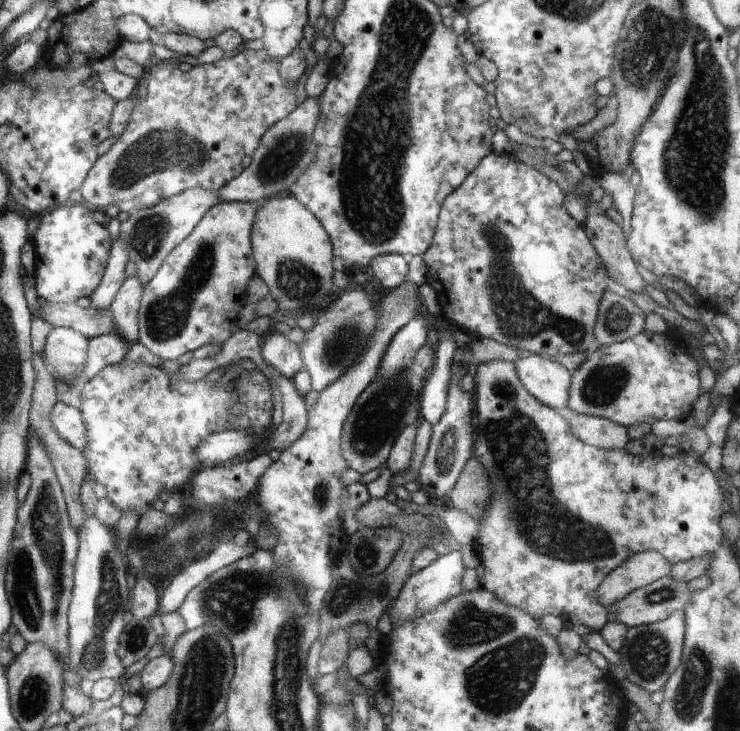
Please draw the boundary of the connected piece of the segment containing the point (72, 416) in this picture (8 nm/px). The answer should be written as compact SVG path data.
M58 400L52 407L49 417L51 427L62 440L78 450L86 448L87 428L80 409Z

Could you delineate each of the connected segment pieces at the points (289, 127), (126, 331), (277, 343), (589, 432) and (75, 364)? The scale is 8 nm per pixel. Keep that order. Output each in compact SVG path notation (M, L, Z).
M306 97L286 118L268 128L252 153L250 164L236 178L219 188L221 200L254 203L290 192L299 176L315 161L317 144L313 132L320 111L320 101L316 97Z
M136 275L125 279L109 306L116 332L130 345L138 342L138 313L146 284Z
M274 330L263 336L261 356L281 377L291 379L303 369L299 346Z
M568 407L558 411L566 418L571 433L580 439L580 442L606 448L608 450L624 449L626 442L630 440L627 427L616 424L604 418L592 418L583 414L575 413Z
M54 327L47 336L44 360L54 374L55 382L74 379L88 362L89 339L68 327Z

